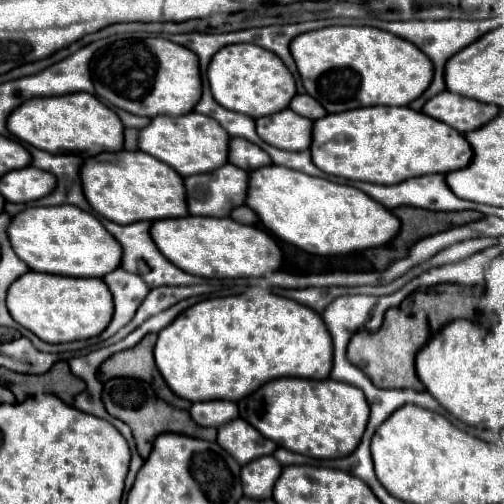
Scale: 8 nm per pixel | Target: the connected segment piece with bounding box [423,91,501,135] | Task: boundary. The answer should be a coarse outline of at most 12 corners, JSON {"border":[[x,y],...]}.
{"border":[[451,91],[435,95],[423,113],[463,135],[495,119],[487,105]]}

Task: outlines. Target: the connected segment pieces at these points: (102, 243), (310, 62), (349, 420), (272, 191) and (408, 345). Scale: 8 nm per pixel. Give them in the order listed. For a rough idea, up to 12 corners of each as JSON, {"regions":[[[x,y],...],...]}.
{"regions":[[[75,205],[29,207],[7,229],[33,271],[105,277],[123,249]],[[375,27],[291,41],[305,91],[327,113],[409,105],[431,59]],[[285,377],[239,401],[279,447],[315,459],[353,453],[363,391]],[[279,165],[247,205],[311,255],[387,245],[401,221],[355,187]],[[385,313],[355,333],[347,359],[379,389],[423,391],[415,355],[431,339],[423,315]]]}

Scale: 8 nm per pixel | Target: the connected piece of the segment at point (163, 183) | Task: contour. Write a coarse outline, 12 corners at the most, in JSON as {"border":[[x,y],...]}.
{"border":[[143,151],[85,159],[89,205],[119,225],[189,215],[183,177]]}

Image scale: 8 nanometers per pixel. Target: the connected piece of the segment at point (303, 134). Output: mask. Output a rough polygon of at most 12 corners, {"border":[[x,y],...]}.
{"border":[[291,109],[257,119],[259,137],[285,151],[311,145],[313,121]]}

